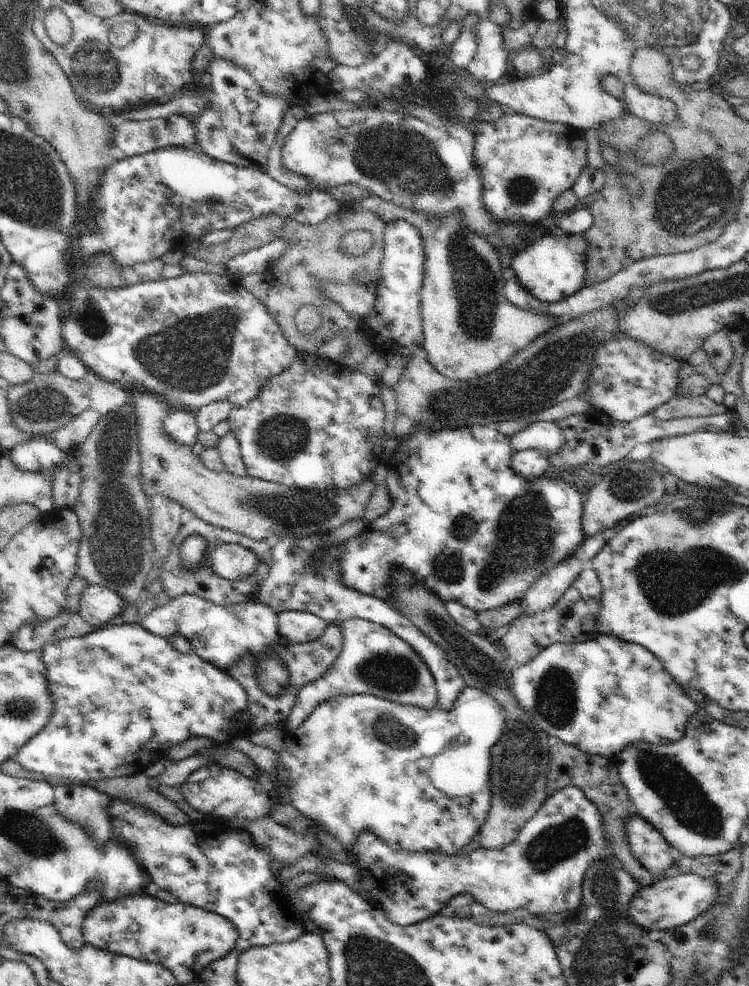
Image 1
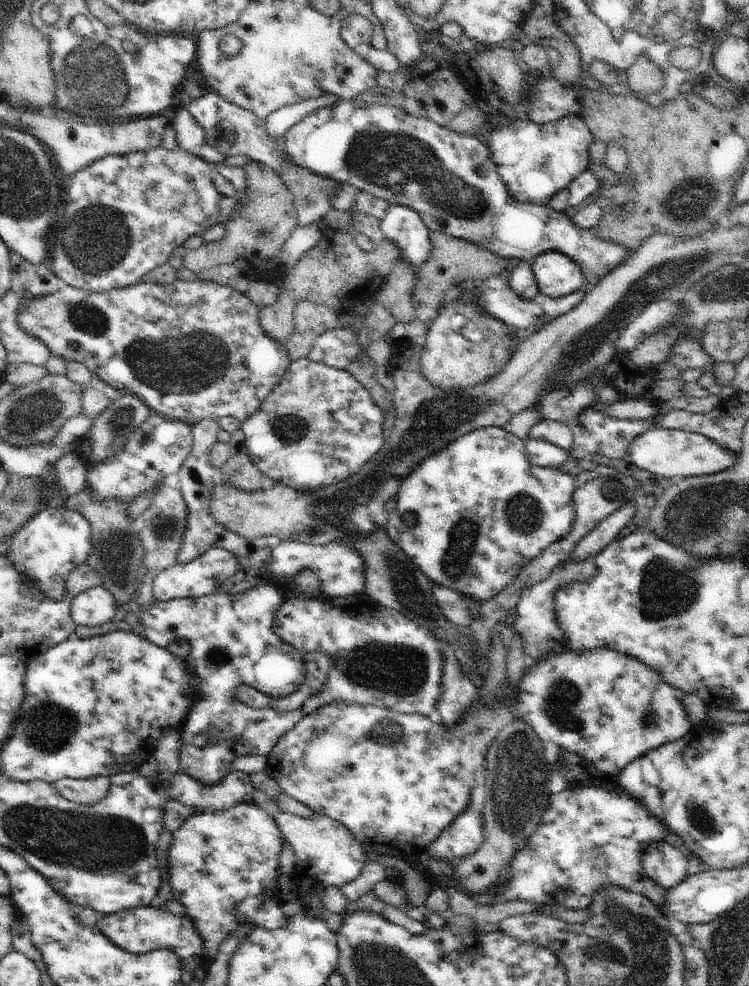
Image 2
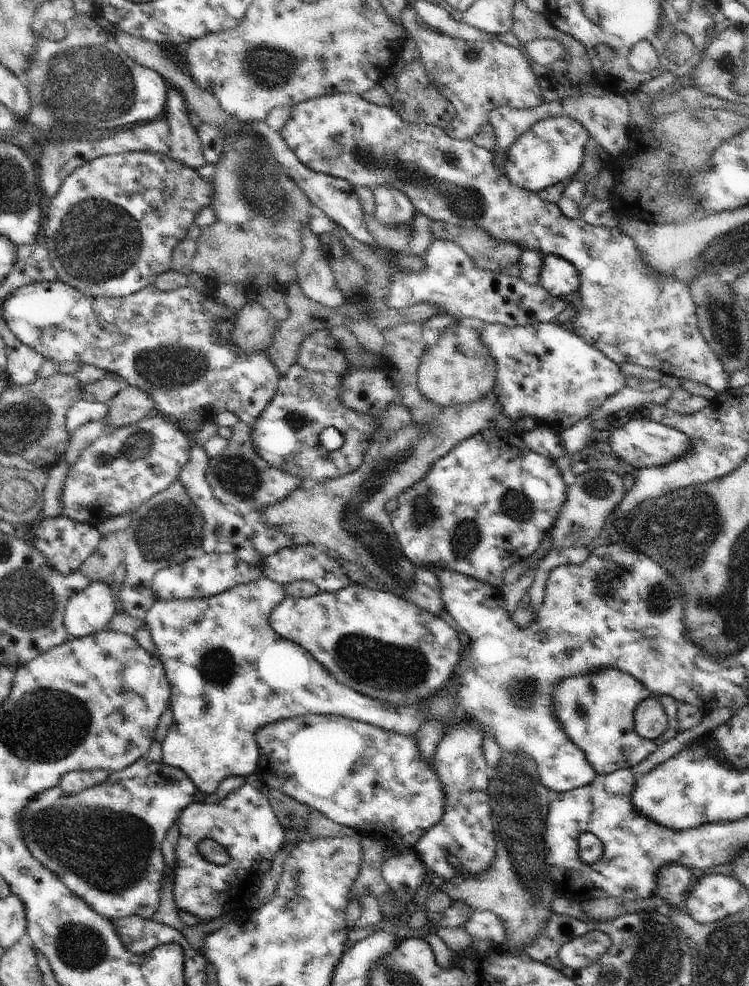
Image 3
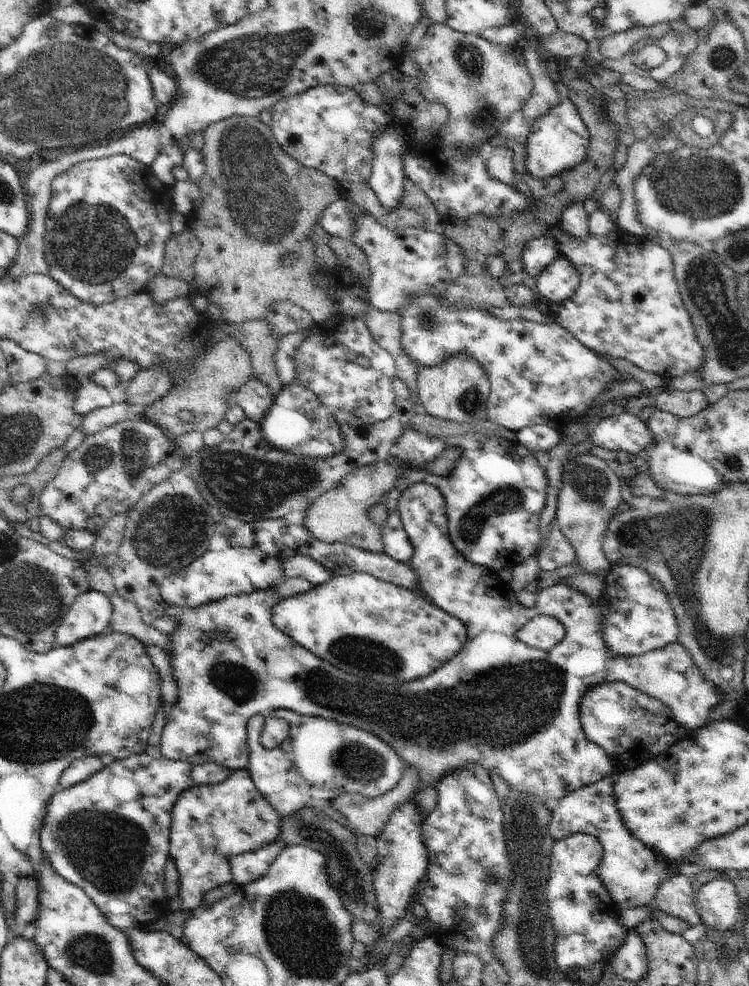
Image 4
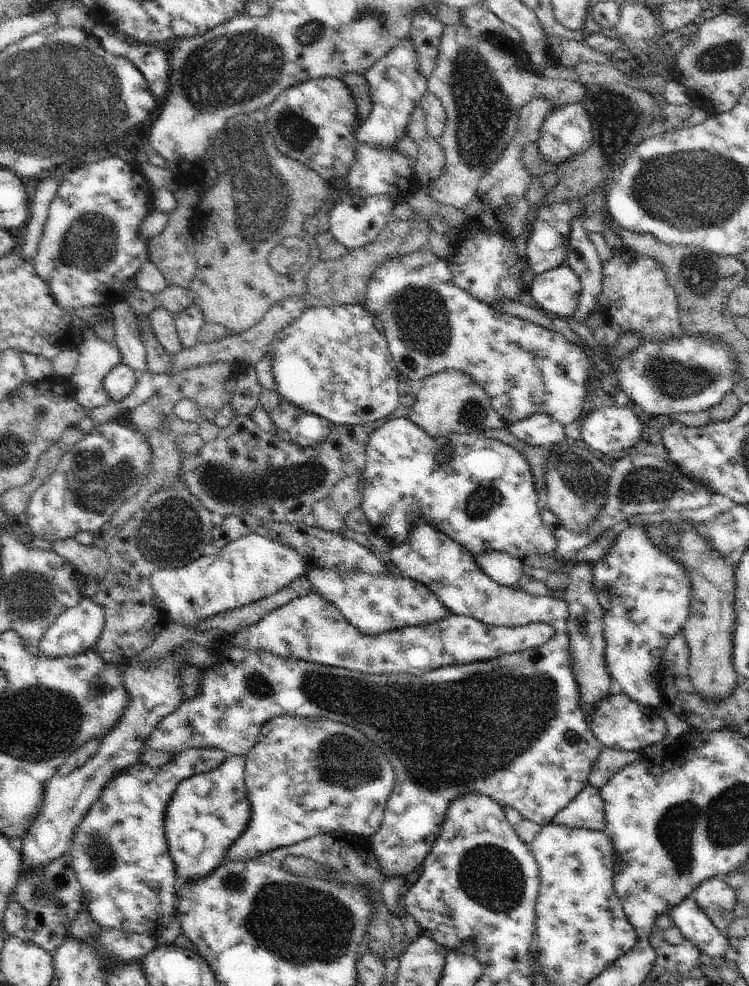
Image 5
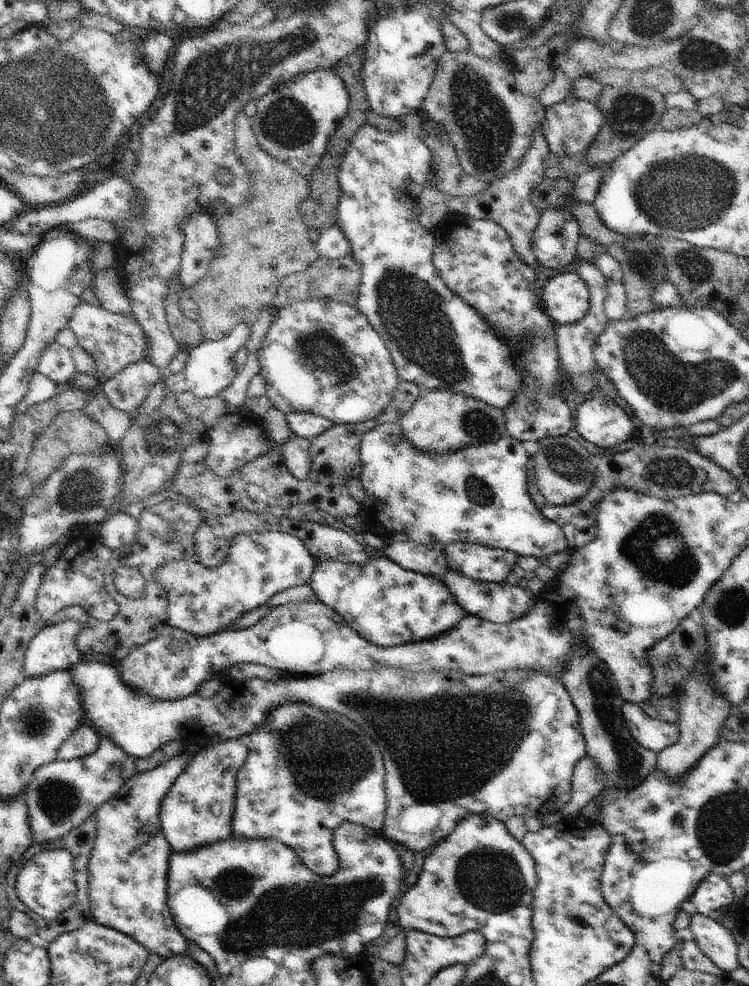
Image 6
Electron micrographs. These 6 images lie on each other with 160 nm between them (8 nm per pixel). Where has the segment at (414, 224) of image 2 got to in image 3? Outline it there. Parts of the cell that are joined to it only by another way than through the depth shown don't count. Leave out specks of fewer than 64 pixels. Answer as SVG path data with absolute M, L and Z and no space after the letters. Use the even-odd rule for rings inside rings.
M390 184L378 185L373 190L375 194L375 211L374 216L380 224L387 227L400 227L408 225L410 230L413 228L413 220L415 217L415 208L413 202L398 189Z

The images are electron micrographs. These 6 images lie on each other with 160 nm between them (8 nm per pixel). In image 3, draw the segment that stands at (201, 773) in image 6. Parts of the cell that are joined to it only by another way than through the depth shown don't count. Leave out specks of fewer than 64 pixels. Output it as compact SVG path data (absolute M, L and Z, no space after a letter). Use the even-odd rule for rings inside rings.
M244 783L241 787L239 787L238 790L231 792L226 798L224 798L224 800L214 803L213 805L209 805L208 803L190 803L179 814L178 821L180 822L180 834L179 841L177 842L177 846L175 848L175 866L173 868L173 899L179 910L190 912L190 914L193 914L199 919L200 924L206 924L207 922L216 920L216 918L220 918L220 916L224 916L224 914L230 911L232 906L231 902L236 900L238 894L250 890L249 894L254 899L256 897L255 894L258 894L260 883L262 882L262 877L271 869L271 864L276 858L276 855L278 854L280 848L282 848L285 839L284 828L280 820L278 820L276 813L272 810L272 807L270 806L266 795L261 791L261 789L257 789L248 783ZM205 838L211 838L212 840L218 842L220 846L223 846L225 849L227 849L231 858L229 860L229 863L227 863L226 865L216 865L215 863L207 861L200 855L197 849L198 844Z

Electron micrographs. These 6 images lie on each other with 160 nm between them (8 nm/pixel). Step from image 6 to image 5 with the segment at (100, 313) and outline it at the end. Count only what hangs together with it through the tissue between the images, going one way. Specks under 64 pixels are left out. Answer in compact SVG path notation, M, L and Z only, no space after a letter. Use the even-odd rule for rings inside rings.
M86 329L79 344L79 359L76 370L71 377L74 398L85 408L91 411L93 408L104 406L111 401L111 396L106 392L103 385L104 377L121 362L121 354L115 340L112 342L101 342L92 329Z

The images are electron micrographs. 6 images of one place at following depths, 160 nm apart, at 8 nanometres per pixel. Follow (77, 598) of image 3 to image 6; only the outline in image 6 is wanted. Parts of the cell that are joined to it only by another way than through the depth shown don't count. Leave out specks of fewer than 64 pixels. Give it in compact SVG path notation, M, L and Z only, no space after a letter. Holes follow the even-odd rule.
M72 618L44 627L28 645L22 677L37 677L72 668L82 660L77 636L85 623Z

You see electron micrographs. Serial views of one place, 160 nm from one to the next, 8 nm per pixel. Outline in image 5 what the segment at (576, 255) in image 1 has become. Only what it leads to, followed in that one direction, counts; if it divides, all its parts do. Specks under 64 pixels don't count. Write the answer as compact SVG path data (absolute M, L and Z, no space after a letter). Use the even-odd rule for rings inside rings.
M564 264L536 275L529 288L534 302L542 310L562 319L576 312L581 290L580 277Z

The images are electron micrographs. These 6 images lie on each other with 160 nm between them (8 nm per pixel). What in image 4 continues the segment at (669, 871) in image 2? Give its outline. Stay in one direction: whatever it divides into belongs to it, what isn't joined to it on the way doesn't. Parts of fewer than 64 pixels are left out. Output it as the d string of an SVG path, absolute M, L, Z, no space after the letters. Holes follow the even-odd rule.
M678 874L661 883L655 894L653 905L666 914L678 917L689 924L704 926L694 900L695 893L690 879L685 875Z

